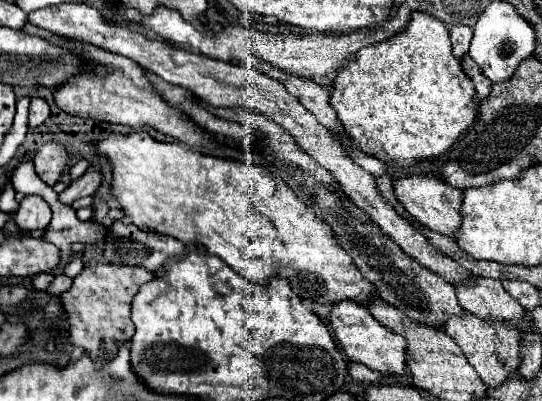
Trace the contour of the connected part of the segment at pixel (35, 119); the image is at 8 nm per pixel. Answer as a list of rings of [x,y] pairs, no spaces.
[[[31,98],[31,108],[29,108],[29,126],[31,128],[43,124],[49,118],[49,114],[51,114],[49,104],[43,98]]]

